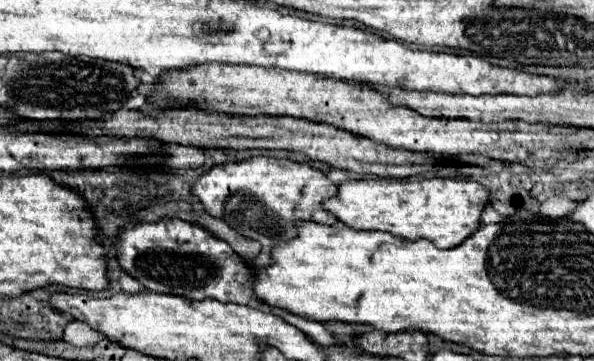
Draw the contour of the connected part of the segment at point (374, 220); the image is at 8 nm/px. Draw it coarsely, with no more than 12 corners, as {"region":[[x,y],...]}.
{"region":[[346,181],[340,223],[438,249],[464,243],[490,191],[476,181]]}

